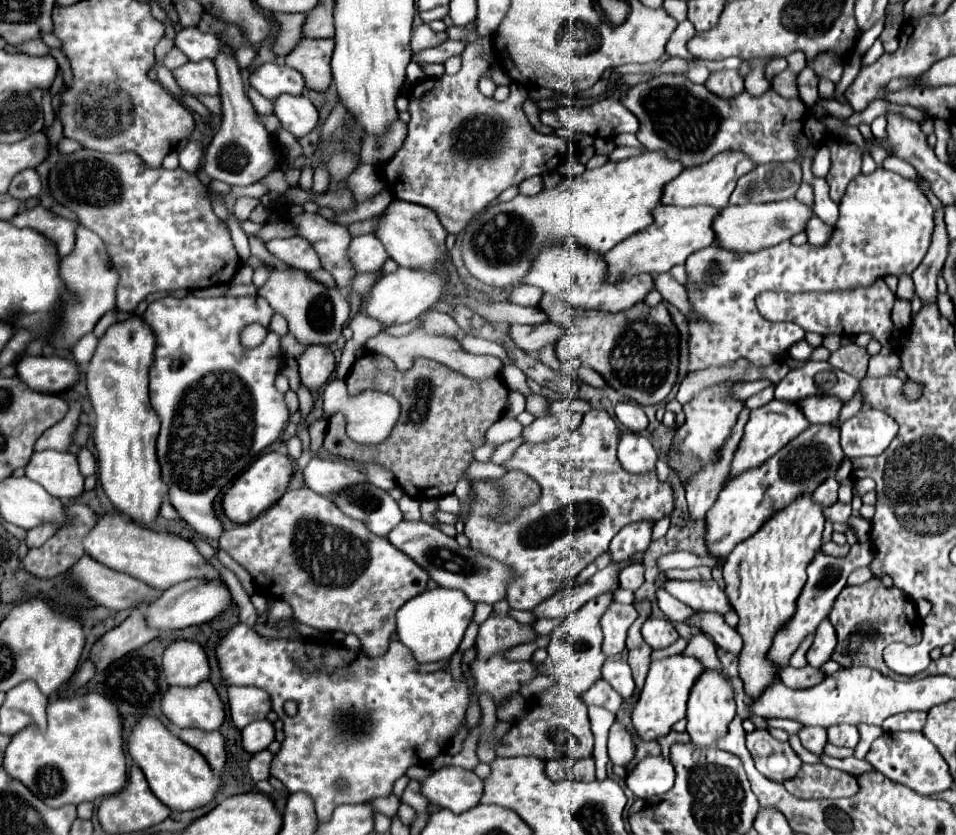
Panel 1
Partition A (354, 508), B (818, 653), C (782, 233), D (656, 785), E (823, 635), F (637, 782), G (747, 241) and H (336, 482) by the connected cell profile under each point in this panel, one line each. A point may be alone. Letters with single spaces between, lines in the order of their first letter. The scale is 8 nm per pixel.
A
B E
C G
D F
H

